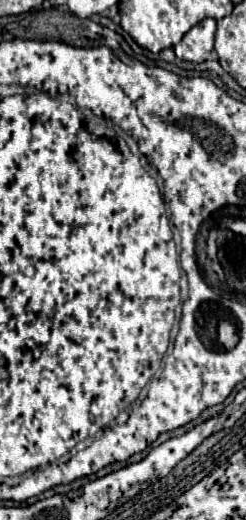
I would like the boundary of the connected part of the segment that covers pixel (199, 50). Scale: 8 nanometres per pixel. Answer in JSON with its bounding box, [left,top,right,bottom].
[175,18,215,62]

